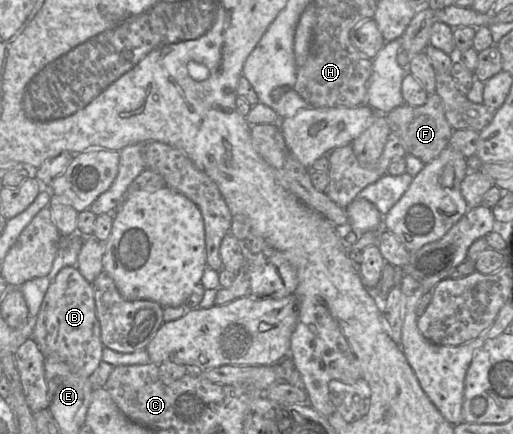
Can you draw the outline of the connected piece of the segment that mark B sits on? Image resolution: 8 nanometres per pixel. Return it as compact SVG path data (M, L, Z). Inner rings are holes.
M76 266L63 267L50 283L35 318L32 338L46 358L66 363L78 376L89 378L98 368L104 345L94 290Z

